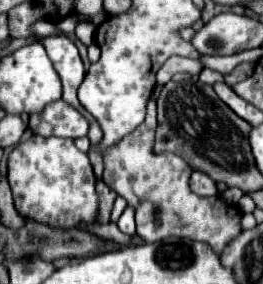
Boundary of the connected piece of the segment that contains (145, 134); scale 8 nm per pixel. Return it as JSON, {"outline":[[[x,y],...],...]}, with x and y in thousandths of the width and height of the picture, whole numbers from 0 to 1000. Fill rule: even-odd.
{"outline":[[[574,352],[559,373],[559,415],[551,430],[498,465],[498,479],[475,479],[452,493],[452,507],[430,507],[392,535],[399,556],[399,606],[392,641],[430,662],[452,690],[468,690],[490,725],[513,732],[521,768],[521,824],[551,838],[551,852],[597,852],[643,831],[681,838],[726,838],[787,852],[825,894],[856,873],[871,845],[886,845],[916,817],[916,746],[901,725],[878,725],[848,711],[848,697],[817,690],[817,725],[795,697],[764,697],[719,669],[719,620],[726,585],[681,556],[681,549],[597,549],[582,535],[582,493],[589,493],[589,359]]]}

